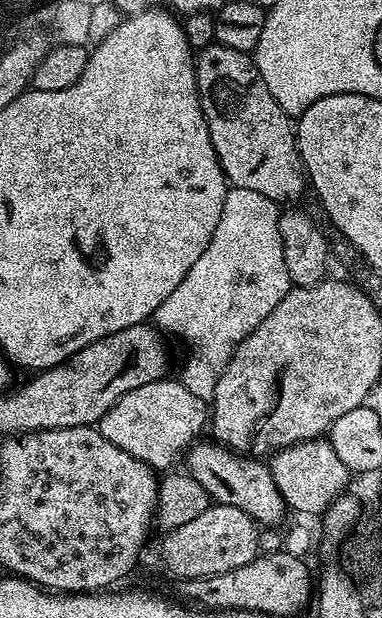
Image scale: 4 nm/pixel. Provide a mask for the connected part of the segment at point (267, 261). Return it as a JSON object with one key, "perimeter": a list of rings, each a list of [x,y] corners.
{"perimeter":[[[230,186],[225,193],[223,213],[219,217],[219,225],[215,225],[215,233],[211,233],[212,247],[208,247],[191,265],[191,273],[175,285],[171,297],[155,309],[152,322],[158,331],[166,336],[178,335],[189,343],[205,343],[213,339],[213,363],[197,363],[193,367],[193,379],[184,380],[187,389],[195,393],[195,397],[209,401],[215,393],[215,385],[219,381],[221,371],[229,364],[233,350],[251,334],[257,326],[287,297],[291,289],[287,261],[283,259],[283,237],[279,237],[279,217],[281,211],[278,204],[254,190]]]}

